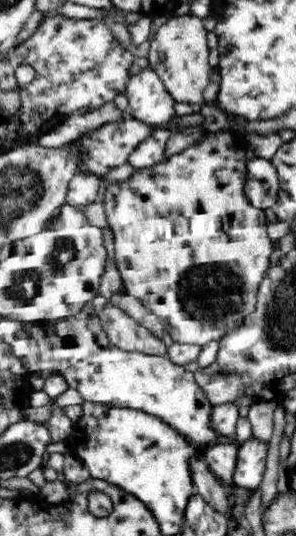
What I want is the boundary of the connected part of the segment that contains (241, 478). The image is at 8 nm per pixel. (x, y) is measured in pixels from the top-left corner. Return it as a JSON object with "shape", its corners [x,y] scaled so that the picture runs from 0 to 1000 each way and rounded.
{"shape":[[[855,808],[804,832],[801,869],[784,899],[804,909],[855,914],[878,905],[895,884],[909,826]]]}

